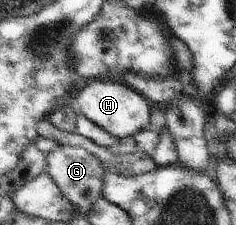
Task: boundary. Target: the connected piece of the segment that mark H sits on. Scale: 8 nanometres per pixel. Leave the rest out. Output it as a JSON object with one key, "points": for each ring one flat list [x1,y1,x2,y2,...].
{"points":[[88,81,75,97,79,111,94,125,117,138,124,139,149,128,152,105,138,92,113,81]]}

